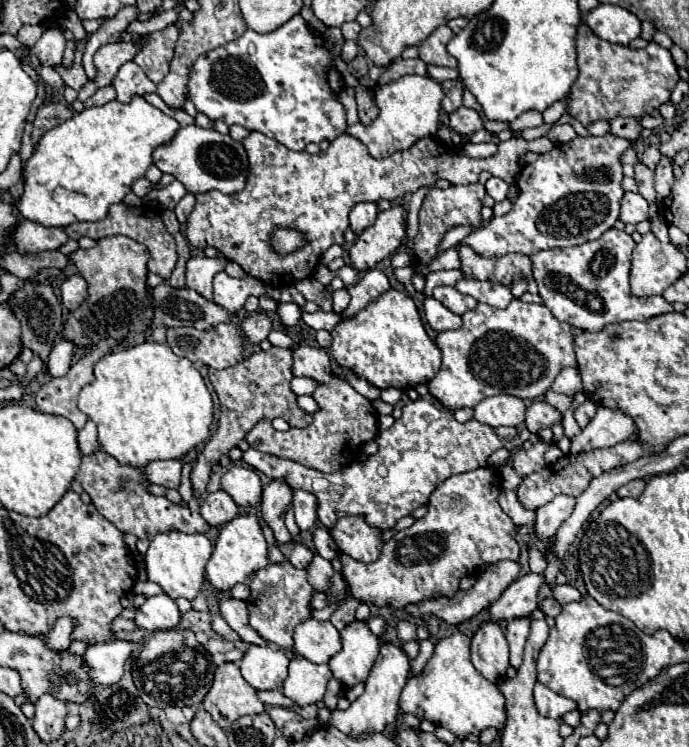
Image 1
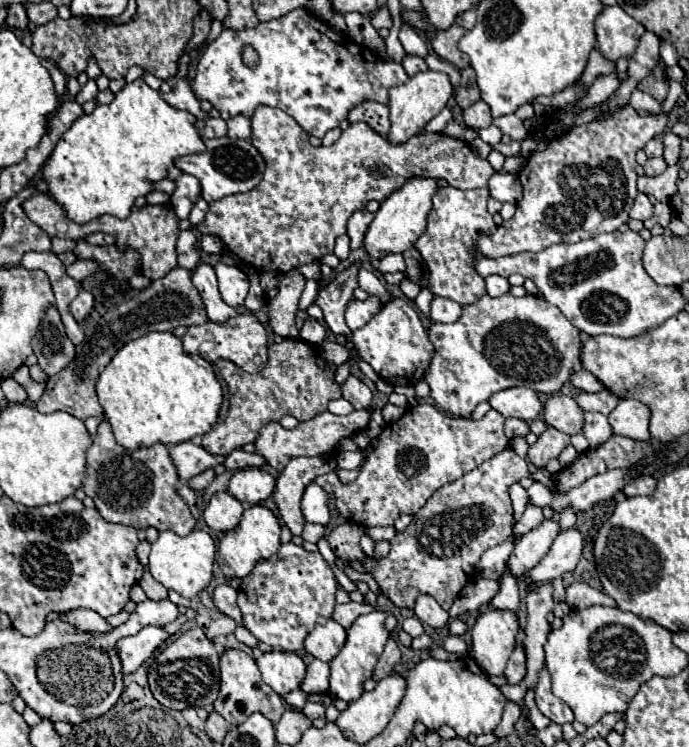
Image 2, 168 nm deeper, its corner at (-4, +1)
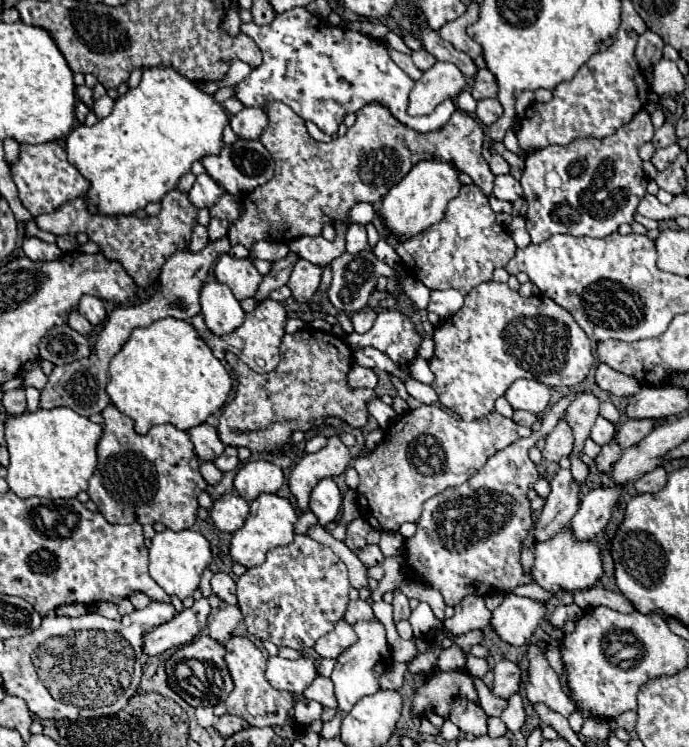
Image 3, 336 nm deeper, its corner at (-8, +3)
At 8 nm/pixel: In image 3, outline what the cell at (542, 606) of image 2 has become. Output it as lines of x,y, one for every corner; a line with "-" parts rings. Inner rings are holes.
563,528
545,542
537,542
533,578
539,586
559,592
561,588
593,588
603,578
601,548
591,540
575,540
571,528

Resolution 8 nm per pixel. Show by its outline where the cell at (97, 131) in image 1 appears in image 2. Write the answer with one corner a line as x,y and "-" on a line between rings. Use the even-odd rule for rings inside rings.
135,80
133,84
127,84
111,104
97,104
91,114
83,114
71,124
69,130
65,130
49,160
41,168
41,176
47,182
47,194
77,224
91,222
103,214
127,218
135,198
147,196
153,190
153,182
167,176
165,170
173,166
175,158
205,150
205,144
201,142
199,130
193,126
193,122
195,116
171,108
165,100
161,100
157,90
151,90
143,80

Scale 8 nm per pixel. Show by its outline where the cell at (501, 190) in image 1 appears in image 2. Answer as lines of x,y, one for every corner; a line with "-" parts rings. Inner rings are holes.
493,174
489,178
489,192
499,202
517,204
521,200
521,182
513,174

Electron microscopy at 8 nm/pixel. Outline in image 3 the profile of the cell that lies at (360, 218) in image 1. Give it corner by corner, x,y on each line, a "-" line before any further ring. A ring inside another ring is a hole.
351,224
349,230
347,230
347,252
349,254
357,254
361,250
369,248
367,244
367,232
365,232
365,226
359,226
359,224

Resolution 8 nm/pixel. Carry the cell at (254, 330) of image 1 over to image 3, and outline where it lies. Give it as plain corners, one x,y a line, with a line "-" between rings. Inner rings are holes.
299,258
293,272
291,272
291,278
287,282
287,286
293,292
293,298
297,302
309,302
319,288
321,274
323,274
323,266
317,266
309,260

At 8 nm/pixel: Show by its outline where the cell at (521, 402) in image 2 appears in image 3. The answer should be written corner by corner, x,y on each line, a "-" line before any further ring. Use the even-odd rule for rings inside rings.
515,380
505,392
505,398
513,410
527,410
541,416
551,400
551,392
549,386
537,380

